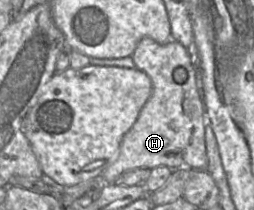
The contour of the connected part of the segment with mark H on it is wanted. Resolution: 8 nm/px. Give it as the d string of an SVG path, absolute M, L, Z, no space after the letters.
M146 37L139 41L131 58L136 68L150 77L152 94L133 126L123 136L112 164L101 174L105 184L113 184L121 174L135 168L153 169L167 166L171 169L186 167L207 171L208 157L205 143L207 119L199 92L197 70L188 47L175 40L162 45Z

